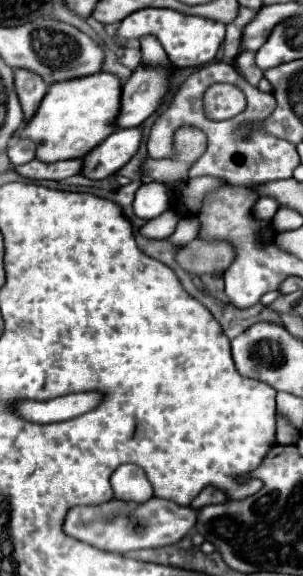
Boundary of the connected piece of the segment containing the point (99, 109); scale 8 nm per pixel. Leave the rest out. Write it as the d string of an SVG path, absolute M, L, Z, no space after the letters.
M93 73L91 77L75 77L75 81L59 81L49 85L37 113L19 129L19 137L35 141L39 161L61 161L61 159L81 159L95 145L107 139L115 127L111 125L119 113L121 83L111 73Z

